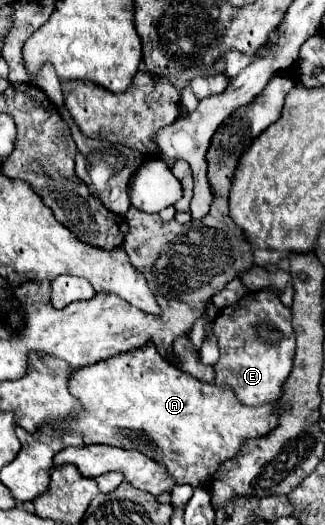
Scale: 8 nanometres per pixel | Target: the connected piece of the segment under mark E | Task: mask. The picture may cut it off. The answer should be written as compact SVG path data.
M264 289L264 291L248 295L246 299L240 299L234 305L224 307L224 311L220 311L220 315L214 319L214 335L216 335L218 347L220 347L220 359L214 365L214 369L216 369L214 383L218 387L222 387L222 385L230 387L234 391L236 399L246 405L272 403L282 395L282 385L292 371L296 345L294 345L294 331L292 331L292 313L288 307L284 307L280 303L276 293Z

